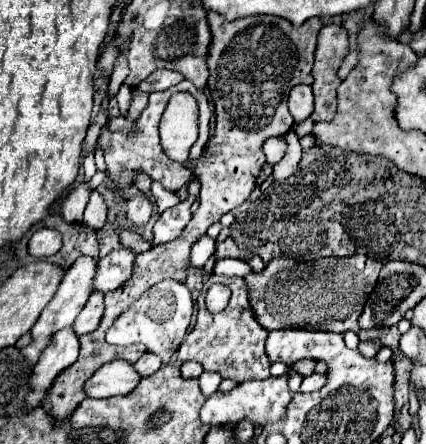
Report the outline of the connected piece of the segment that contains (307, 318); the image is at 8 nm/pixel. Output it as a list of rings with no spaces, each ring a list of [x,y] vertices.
[[[356,254],[350,258],[320,258],[314,262],[298,262],[292,258],[282,258],[278,256],[276,260],[270,260],[270,264],[262,272],[252,272],[246,278],[248,288],[250,288],[250,304],[254,308],[254,314],[258,322],[266,330],[276,330],[276,328],[300,328],[300,330],[330,330],[330,332],[356,332],[360,342],[380,339],[380,328],[360,330],[358,328],[358,316],[368,300],[368,294],[374,290],[378,274],[380,274],[382,262]]]

